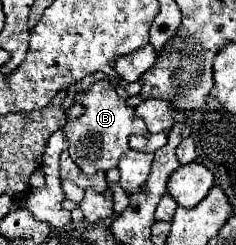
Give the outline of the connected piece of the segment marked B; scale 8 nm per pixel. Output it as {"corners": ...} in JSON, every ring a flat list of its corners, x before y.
{"corners":[[97,80,87,90,79,90,73,98,73,104,75,102,83,102,83,114,75,118,75,122,67,122,67,152,71,160,89,176,97,170,107,172,115,168,119,158,129,150,129,136,147,132,143,118,135,116,135,110,127,106,109,80]]}

